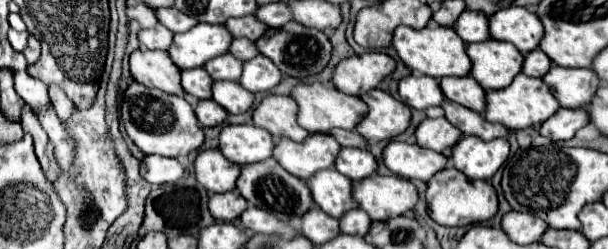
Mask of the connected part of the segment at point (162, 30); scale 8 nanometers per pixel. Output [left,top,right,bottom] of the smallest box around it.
[138,23,174,51]

